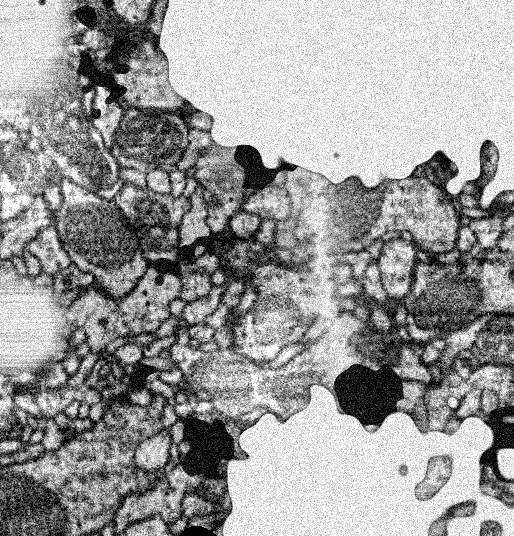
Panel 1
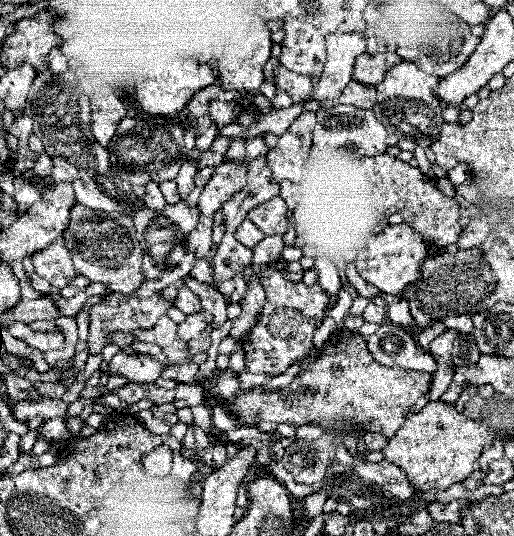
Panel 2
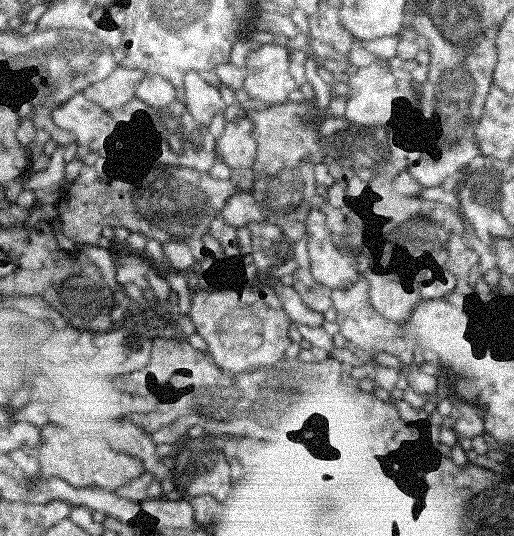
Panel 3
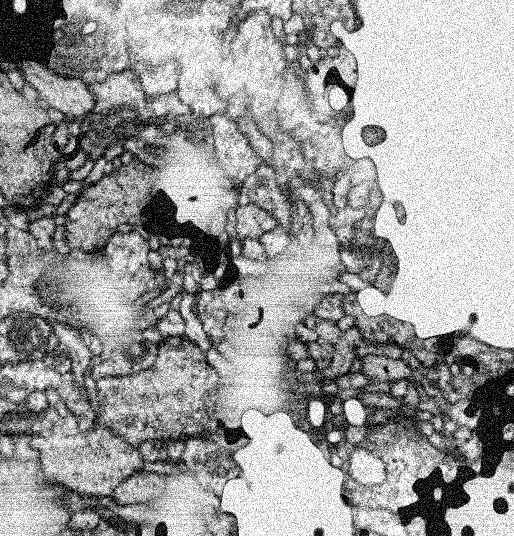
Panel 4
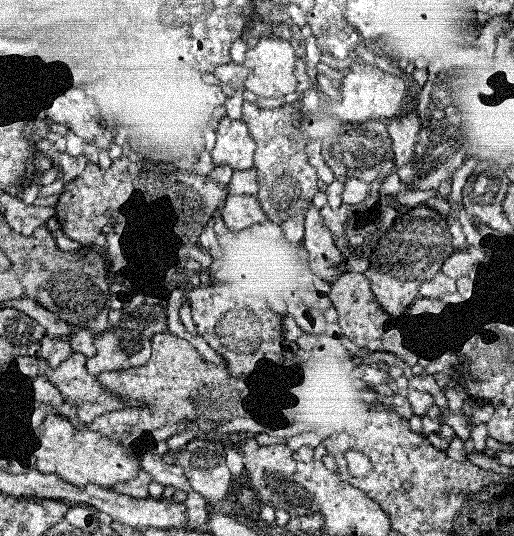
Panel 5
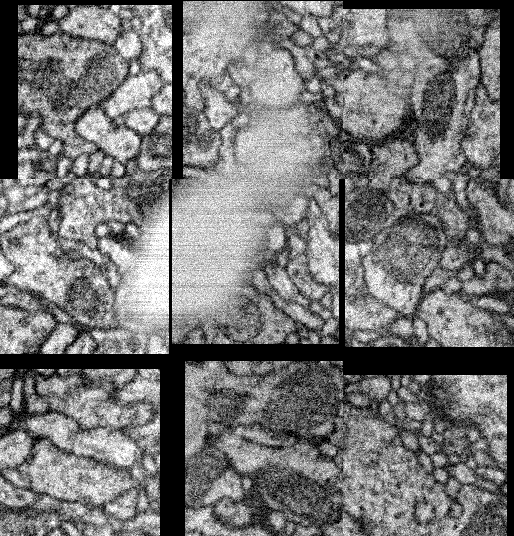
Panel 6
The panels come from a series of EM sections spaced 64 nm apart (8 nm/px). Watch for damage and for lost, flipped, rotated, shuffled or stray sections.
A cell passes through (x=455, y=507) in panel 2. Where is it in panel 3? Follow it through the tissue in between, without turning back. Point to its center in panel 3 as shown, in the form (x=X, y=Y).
(x=83, y=517)

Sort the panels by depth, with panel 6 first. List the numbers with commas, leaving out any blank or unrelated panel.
6, 3, 5, 1, 4, 2

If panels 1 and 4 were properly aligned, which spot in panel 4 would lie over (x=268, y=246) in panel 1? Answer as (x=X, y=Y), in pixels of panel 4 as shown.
(x=253, y=263)

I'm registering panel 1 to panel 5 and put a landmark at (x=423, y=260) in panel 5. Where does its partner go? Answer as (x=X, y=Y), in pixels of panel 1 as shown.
(x=87, y=250)

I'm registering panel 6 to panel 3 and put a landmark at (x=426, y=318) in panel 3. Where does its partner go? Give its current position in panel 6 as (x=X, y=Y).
(x=428, y=307)

